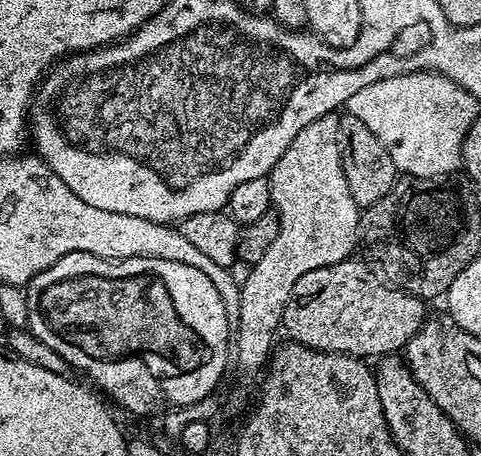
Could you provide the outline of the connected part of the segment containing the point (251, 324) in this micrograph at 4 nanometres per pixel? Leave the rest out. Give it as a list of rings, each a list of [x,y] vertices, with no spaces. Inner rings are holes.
[[[336,113],[310,121],[310,125],[290,141],[286,153],[278,157],[267,176],[280,228],[270,249],[262,253],[262,261],[251,264],[249,271],[252,272],[242,279],[242,305],[234,309],[234,363],[240,366],[240,375],[248,383],[255,384],[265,370],[274,349],[272,338],[276,330],[281,330],[284,306],[290,301],[290,293],[294,293],[294,285],[298,285],[298,277],[306,277],[310,269],[345,262],[351,256],[348,254],[357,250],[362,209],[354,197],[350,197],[350,185],[346,185],[339,124],[340,115]]]

